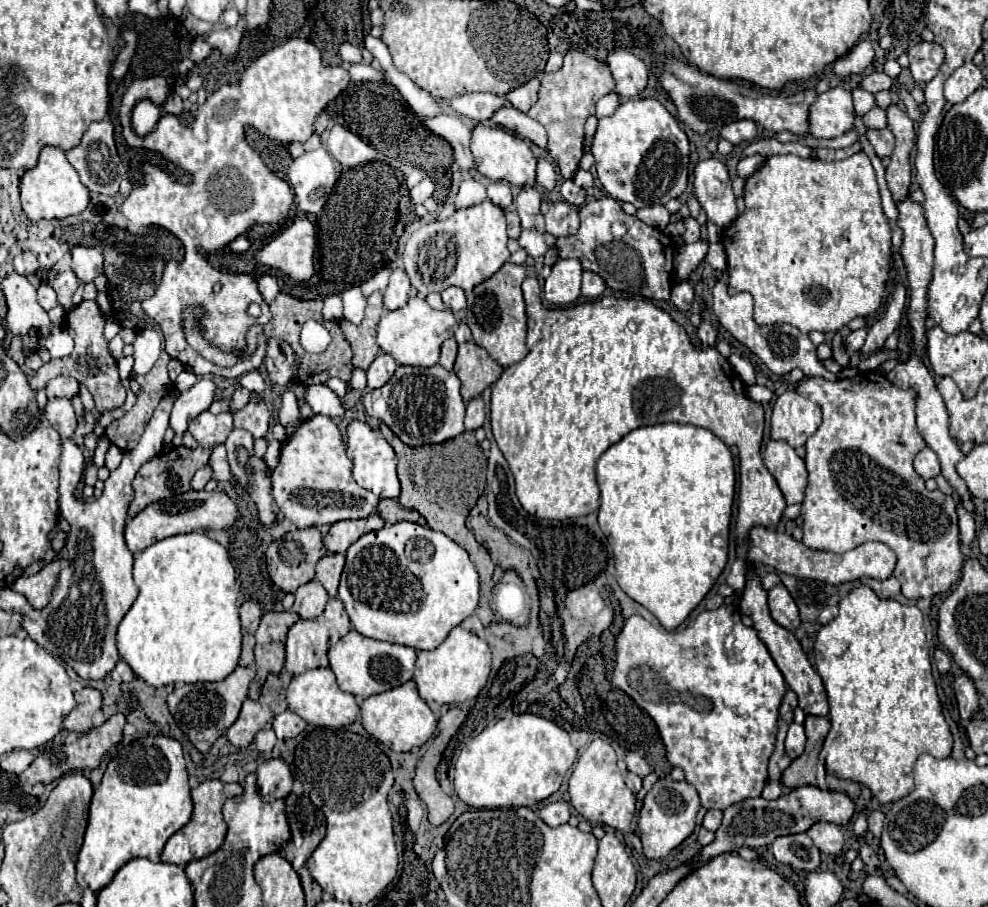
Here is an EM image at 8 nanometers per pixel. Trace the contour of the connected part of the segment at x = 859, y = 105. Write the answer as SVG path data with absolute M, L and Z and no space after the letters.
M855 88L853 90L853 102L855 102L855 112L857 116L863 116L867 114L871 108L875 108L875 96L871 92L865 92L861 88Z

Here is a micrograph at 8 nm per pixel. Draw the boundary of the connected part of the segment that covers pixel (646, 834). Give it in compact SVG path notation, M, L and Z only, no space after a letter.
M661 778L645 796L643 808L639 812L639 838L643 844L643 854L647 858L665 858L673 848L677 848L695 828L695 818L701 808L697 790L689 782L675 782L671 778Z

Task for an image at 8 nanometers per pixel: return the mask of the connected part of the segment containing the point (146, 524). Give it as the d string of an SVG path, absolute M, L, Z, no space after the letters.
M189 490L185 494L153 502L145 510L141 510L135 518L131 518L125 524L125 542L127 542L127 548L135 554L135 552L141 552L147 546L151 546L163 538L169 538L169 536L187 534L187 532L195 532L195 530L207 530L207 528L217 528L217 530L229 528L235 524L237 516L239 516L237 506L225 492Z

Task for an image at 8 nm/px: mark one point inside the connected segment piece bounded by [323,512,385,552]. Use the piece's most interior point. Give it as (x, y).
(343, 534)

